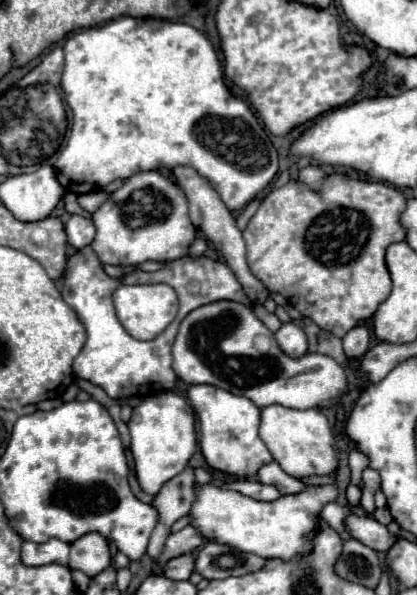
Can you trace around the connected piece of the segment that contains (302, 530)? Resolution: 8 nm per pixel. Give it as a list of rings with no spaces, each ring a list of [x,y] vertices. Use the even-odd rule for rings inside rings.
[[[210,484],[198,486],[198,496],[192,506],[192,524],[200,528],[200,532],[216,542],[234,546],[242,552],[252,552],[262,558],[278,558],[292,560],[296,556],[312,554],[314,540],[312,534],[320,530],[318,512],[330,500],[336,500],[336,486],[316,486],[306,492],[294,496],[280,496],[274,502],[260,502],[248,498],[240,492],[220,490]]]

